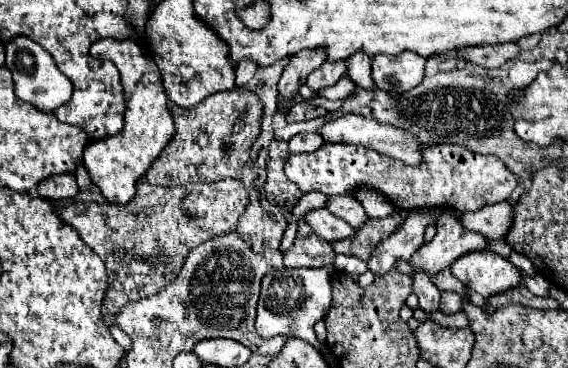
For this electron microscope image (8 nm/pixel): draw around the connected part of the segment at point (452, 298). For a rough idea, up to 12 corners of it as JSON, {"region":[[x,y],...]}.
{"region":[[441,293],[441,311],[457,313],[463,309],[463,293]]}

